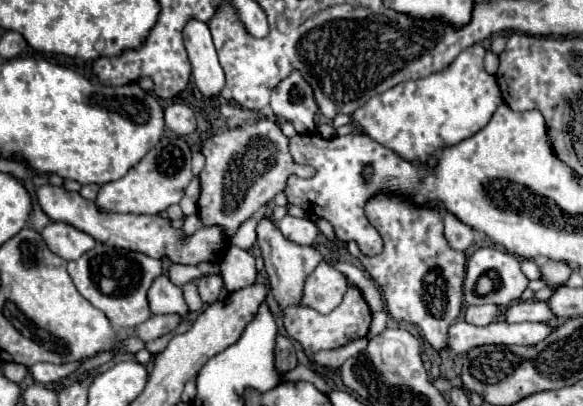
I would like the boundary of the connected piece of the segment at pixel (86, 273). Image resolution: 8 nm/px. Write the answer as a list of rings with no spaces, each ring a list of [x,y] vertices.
[[[97,244],[93,250],[85,252],[81,258],[71,260],[67,270],[77,290],[95,308],[99,308],[115,328],[133,328],[151,316],[147,292],[155,282],[155,278],[163,274],[163,266],[159,260],[139,252],[113,248],[105,244]]]

